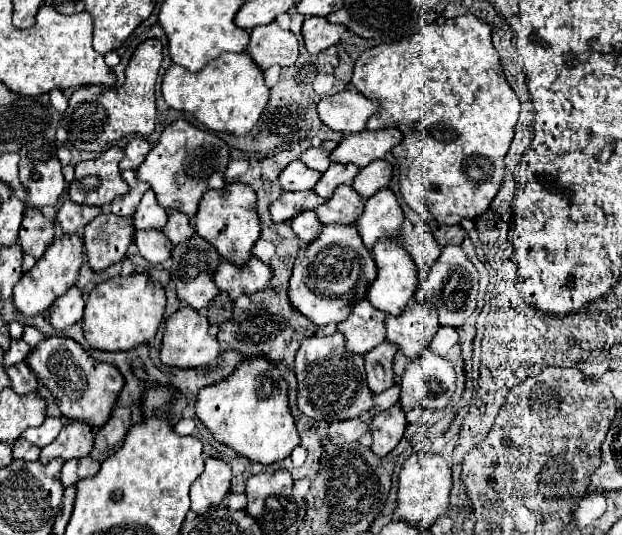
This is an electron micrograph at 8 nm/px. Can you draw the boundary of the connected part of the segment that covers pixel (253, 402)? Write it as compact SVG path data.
M266 355L242 361L230 377L214 385L206 385L198 395L196 415L220 443L262 465L288 457L300 443L296 423L288 407L288 383Z

